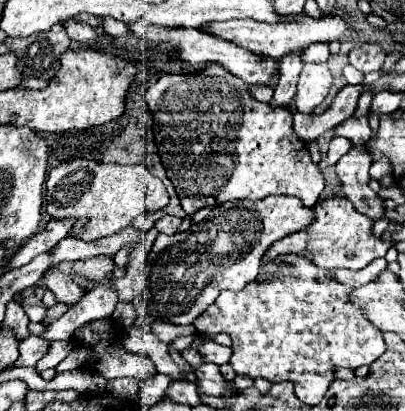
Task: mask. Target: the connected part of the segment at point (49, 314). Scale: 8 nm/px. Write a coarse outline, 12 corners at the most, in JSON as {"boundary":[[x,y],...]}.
{"boundary":[[55,303],[47,307],[43,325],[51,325],[71,307],[65,307],[63,303]]}

